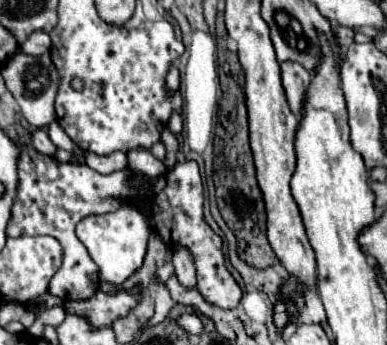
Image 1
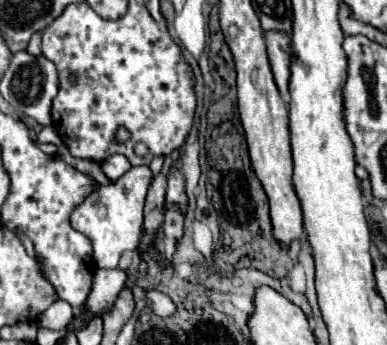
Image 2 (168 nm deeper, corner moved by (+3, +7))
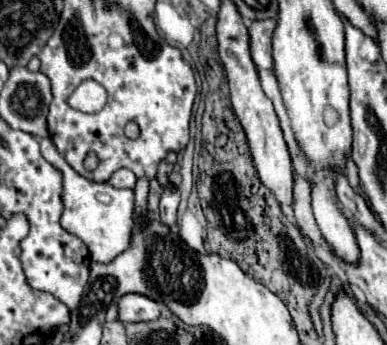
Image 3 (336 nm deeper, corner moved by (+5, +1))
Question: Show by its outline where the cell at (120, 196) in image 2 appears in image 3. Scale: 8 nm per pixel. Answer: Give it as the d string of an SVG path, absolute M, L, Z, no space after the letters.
M46 136L40 140L42 156L56 166L64 176L64 212L62 212L62 228L74 236L78 236L90 250L90 258L98 264L112 262L118 254L130 248L132 228L134 228L134 190L120 190L106 182L94 182L80 176L56 150L52 140Z

